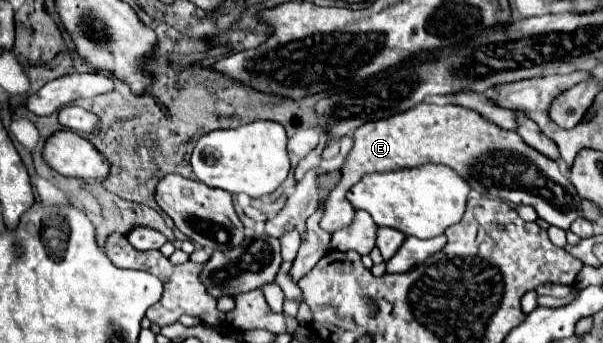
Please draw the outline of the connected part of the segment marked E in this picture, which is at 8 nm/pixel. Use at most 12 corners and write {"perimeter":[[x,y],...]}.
{"perimeter":[[456,104],[366,122],[320,226],[364,174],[450,166],[482,196],[582,218],[558,160]]}

